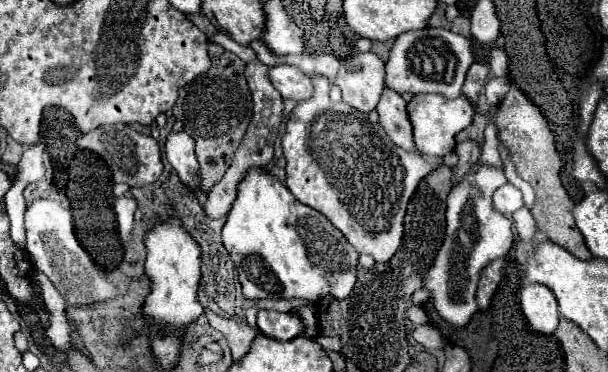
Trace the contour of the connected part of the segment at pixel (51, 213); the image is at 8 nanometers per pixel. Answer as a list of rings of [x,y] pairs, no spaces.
[[[44,198],[34,200],[24,214],[24,226],[26,250],[30,252],[36,270],[44,272],[54,282],[68,304],[90,304],[108,300],[118,294],[116,286],[112,286],[112,282],[102,274],[102,270],[92,262],[88,252],[76,240],[70,210],[64,208],[60,202]]]

